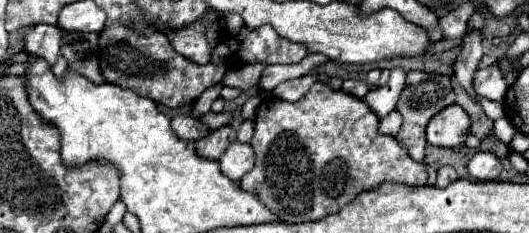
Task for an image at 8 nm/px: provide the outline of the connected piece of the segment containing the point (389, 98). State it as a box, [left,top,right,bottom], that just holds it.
[364,69,406,117]

